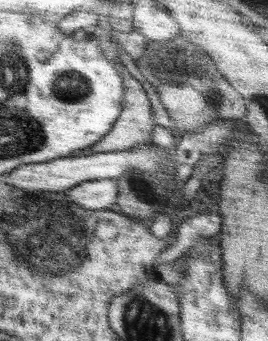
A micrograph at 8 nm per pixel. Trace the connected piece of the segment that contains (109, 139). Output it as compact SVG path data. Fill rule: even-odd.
M125 68L119 69L121 72L121 78L123 78L123 101L121 101L121 113L120 117L115 121L113 128L107 133L101 140L97 140L97 143L91 147L87 147L84 150L77 150L77 153L72 155L91 155L91 153L99 153L103 151L105 153L112 151L123 151L129 148L136 147L137 145L151 144L151 138L153 129L156 126L154 118L151 113L151 101L147 98L143 86L133 77Z

